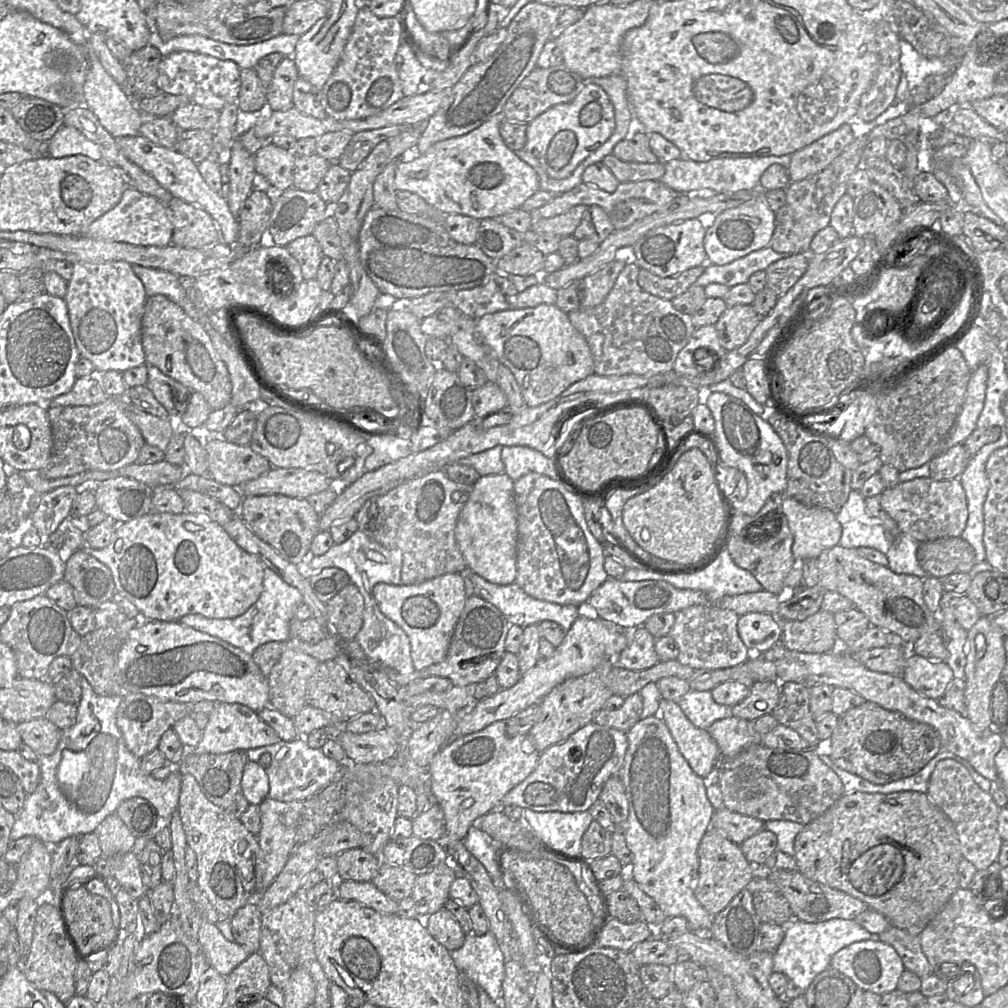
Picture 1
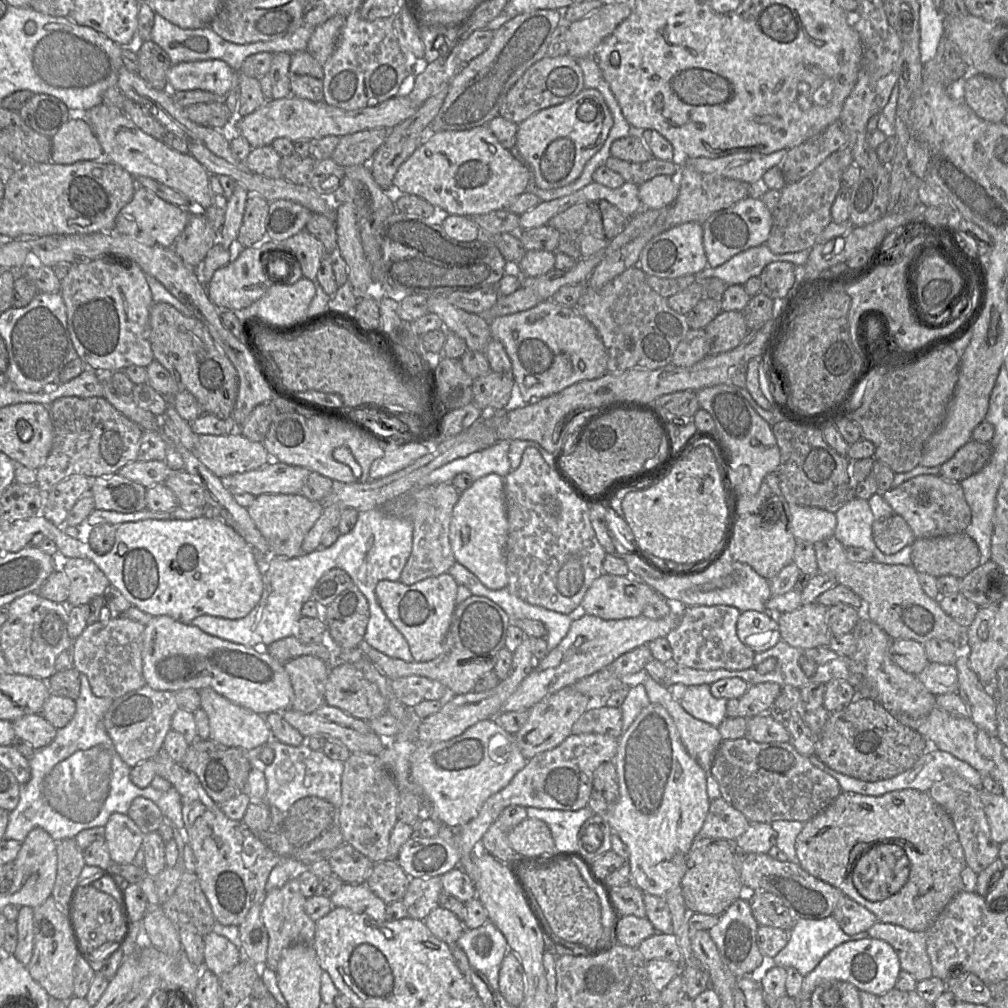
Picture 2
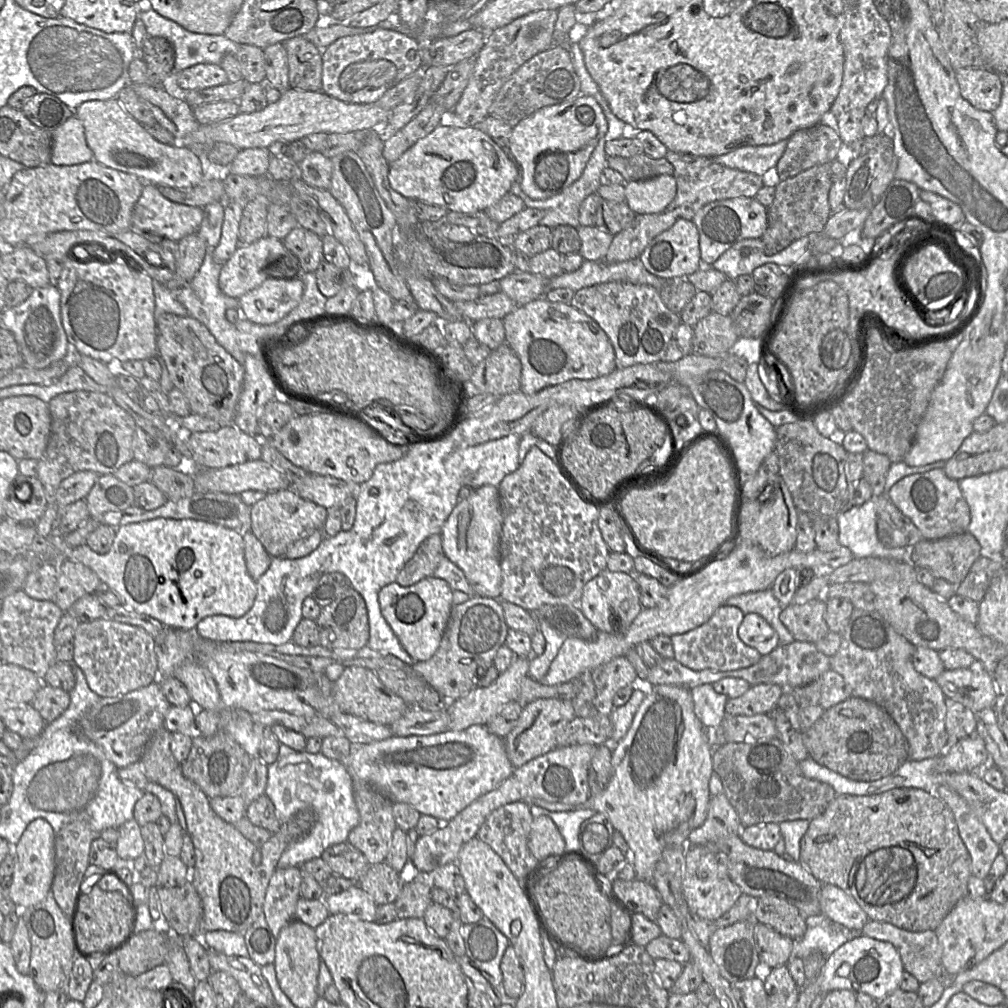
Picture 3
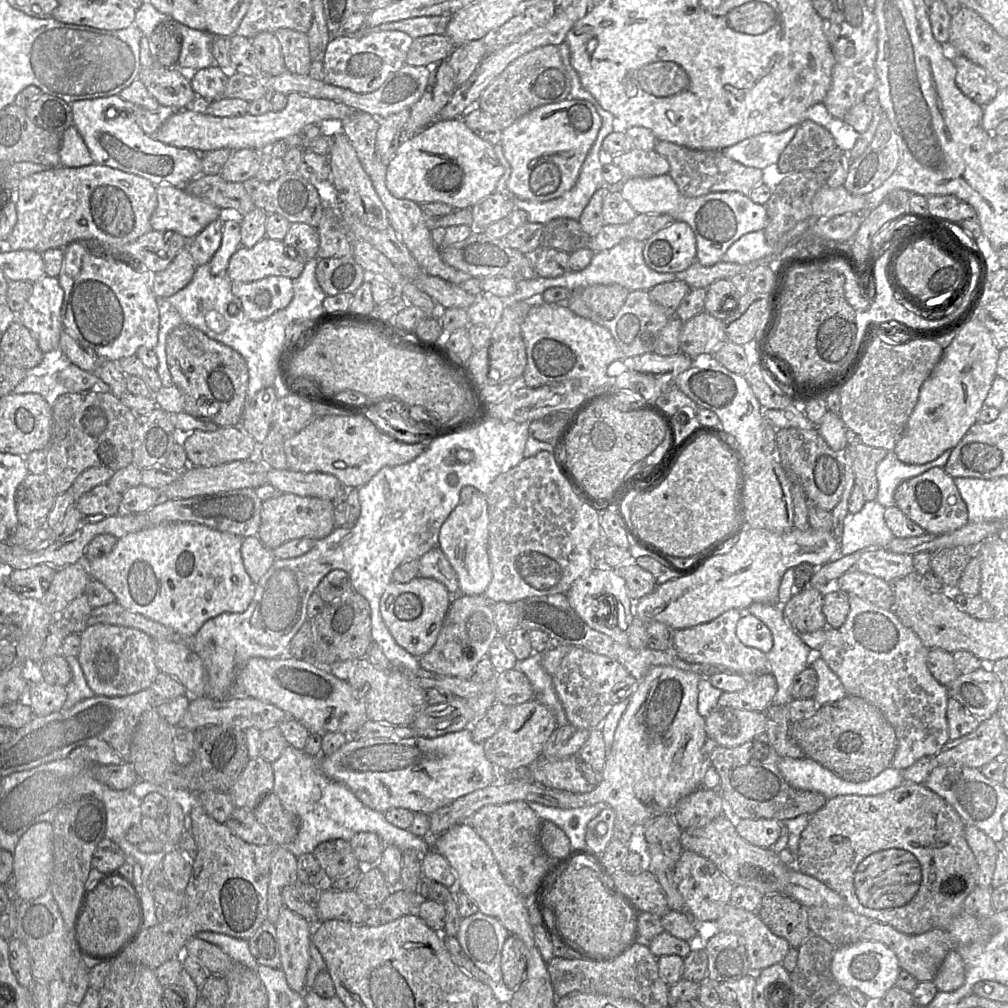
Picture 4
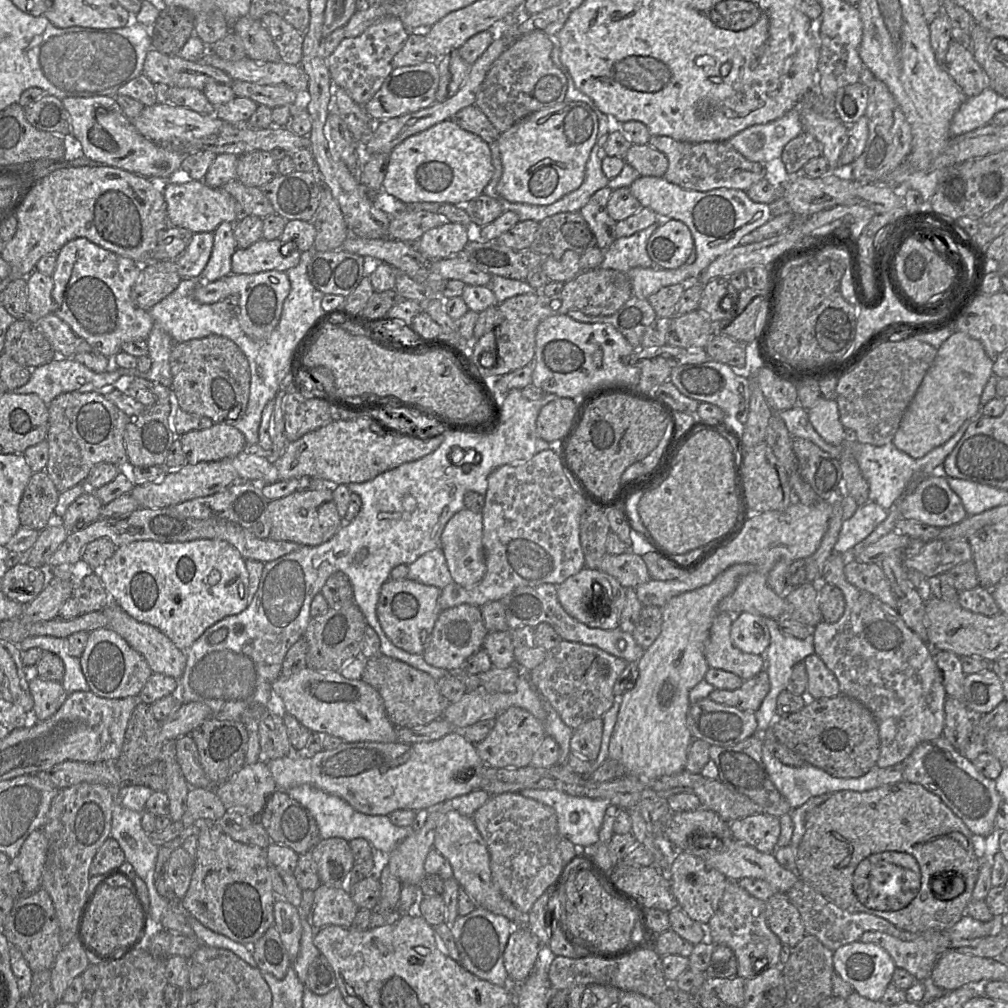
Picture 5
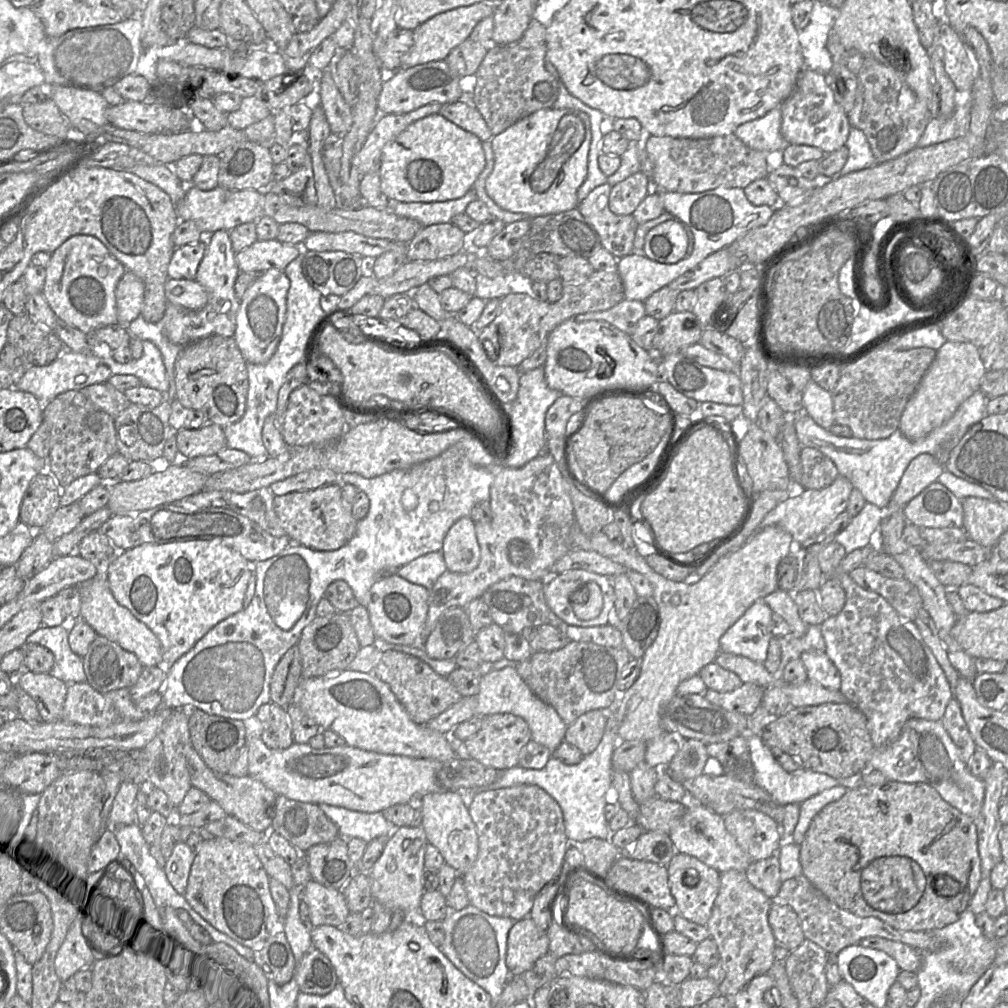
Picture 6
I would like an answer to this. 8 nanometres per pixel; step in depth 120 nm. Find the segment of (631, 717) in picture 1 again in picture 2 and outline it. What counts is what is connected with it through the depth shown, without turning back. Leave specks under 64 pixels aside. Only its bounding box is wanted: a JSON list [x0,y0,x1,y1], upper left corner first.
[571,707,623,739]

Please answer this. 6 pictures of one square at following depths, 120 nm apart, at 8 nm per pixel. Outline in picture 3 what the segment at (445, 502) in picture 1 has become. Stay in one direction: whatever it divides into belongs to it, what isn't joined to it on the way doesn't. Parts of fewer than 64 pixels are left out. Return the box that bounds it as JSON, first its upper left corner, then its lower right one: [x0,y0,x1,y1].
[396,534,445,586]

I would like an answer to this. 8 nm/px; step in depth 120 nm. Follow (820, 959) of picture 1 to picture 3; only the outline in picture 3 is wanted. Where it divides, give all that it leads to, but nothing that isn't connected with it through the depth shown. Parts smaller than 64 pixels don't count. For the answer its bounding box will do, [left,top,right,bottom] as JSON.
[793,917,864,959]

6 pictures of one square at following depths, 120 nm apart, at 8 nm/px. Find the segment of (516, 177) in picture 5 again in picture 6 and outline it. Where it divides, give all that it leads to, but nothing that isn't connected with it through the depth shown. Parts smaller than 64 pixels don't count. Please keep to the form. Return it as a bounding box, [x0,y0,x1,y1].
[485,108,591,217]

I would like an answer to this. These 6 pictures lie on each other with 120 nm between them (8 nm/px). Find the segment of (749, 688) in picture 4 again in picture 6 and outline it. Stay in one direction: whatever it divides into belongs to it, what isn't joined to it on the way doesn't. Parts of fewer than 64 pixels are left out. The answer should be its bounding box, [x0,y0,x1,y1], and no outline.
[704,683,765,716]

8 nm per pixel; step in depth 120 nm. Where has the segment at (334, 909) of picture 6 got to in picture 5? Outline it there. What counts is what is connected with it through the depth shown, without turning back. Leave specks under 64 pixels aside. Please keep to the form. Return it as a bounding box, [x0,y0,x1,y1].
[312,884,358,929]

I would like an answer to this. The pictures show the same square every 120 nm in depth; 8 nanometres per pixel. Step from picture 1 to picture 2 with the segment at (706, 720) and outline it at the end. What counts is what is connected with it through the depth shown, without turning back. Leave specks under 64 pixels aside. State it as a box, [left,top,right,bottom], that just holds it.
[677,684,728,728]

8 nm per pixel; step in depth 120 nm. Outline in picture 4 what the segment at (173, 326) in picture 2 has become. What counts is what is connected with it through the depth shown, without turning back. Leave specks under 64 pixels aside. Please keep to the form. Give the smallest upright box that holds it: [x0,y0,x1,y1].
[166,323,249,427]

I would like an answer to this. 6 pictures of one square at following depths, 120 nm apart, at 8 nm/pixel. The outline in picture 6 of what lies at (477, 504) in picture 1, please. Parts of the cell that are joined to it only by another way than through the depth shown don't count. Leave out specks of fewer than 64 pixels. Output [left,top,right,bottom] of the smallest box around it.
[441,516,480,573]

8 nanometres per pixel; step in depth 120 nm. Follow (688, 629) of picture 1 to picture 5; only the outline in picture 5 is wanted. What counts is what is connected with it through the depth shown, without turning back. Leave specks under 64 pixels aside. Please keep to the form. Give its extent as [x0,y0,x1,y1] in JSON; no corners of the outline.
[704,612,764,681]

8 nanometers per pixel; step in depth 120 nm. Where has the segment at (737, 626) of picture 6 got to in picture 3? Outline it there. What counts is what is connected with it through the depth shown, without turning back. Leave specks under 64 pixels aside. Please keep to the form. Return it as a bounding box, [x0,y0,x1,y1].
[738,613,780,656]

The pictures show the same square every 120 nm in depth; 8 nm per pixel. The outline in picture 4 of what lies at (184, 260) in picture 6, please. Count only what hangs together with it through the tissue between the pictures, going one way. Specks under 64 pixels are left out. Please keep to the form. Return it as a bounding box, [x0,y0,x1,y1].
[188,220,222,266]

